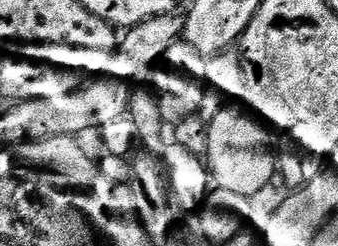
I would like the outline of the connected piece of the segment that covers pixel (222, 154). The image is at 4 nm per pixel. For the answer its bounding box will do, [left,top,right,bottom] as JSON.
[205,104,277,198]

